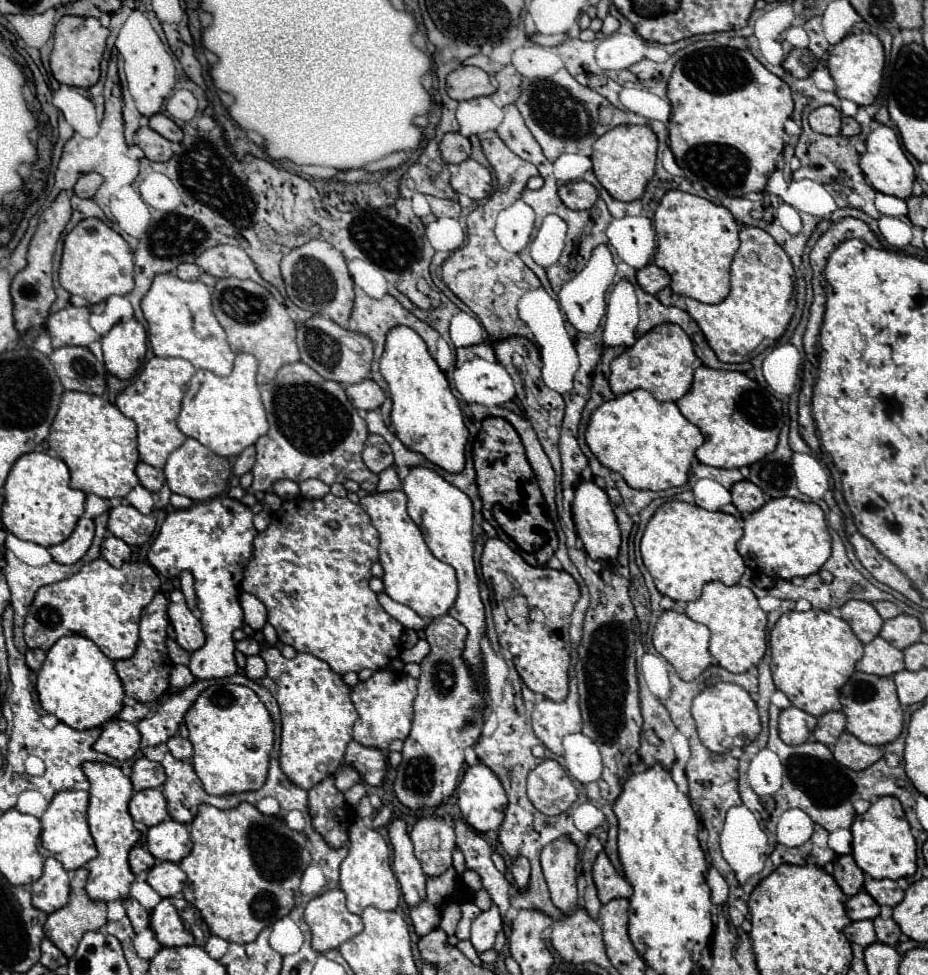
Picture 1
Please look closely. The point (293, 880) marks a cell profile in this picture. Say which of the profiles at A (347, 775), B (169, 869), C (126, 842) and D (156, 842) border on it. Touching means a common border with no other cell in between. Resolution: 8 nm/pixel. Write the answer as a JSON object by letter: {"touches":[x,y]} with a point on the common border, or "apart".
{"A":"apart","B":{"touches":[186,877]},"C":"apart","D":{"touches":[192,844]}}

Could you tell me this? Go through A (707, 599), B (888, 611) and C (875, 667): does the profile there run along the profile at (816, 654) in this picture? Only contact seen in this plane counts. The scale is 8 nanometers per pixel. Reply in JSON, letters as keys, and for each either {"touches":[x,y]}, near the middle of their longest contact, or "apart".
{"A":{"touches":[767,641]},"B":"apart","C":{"touches":[860,657]}}

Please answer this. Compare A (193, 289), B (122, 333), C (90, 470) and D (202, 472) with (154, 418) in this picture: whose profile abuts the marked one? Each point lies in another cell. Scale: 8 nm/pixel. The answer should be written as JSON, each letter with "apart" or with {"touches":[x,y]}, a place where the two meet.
{"A":{"touches":[180,358]},"B":{"touches":[138,370]},"C":{"touches":[136,428]},"D":{"touches":[174,450]}}

